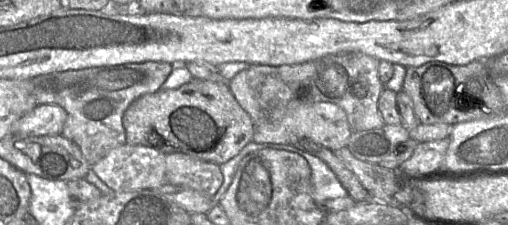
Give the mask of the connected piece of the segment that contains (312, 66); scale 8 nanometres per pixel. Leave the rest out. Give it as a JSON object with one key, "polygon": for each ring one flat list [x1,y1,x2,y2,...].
{"polygon":[[348,52,301,64,251,64,229,80,228,86,255,125,277,123,299,104,324,101,335,103,346,112,353,131,363,131,385,124,378,108,380,94,386,88,379,78,379,63,379,59,370,55]]}

